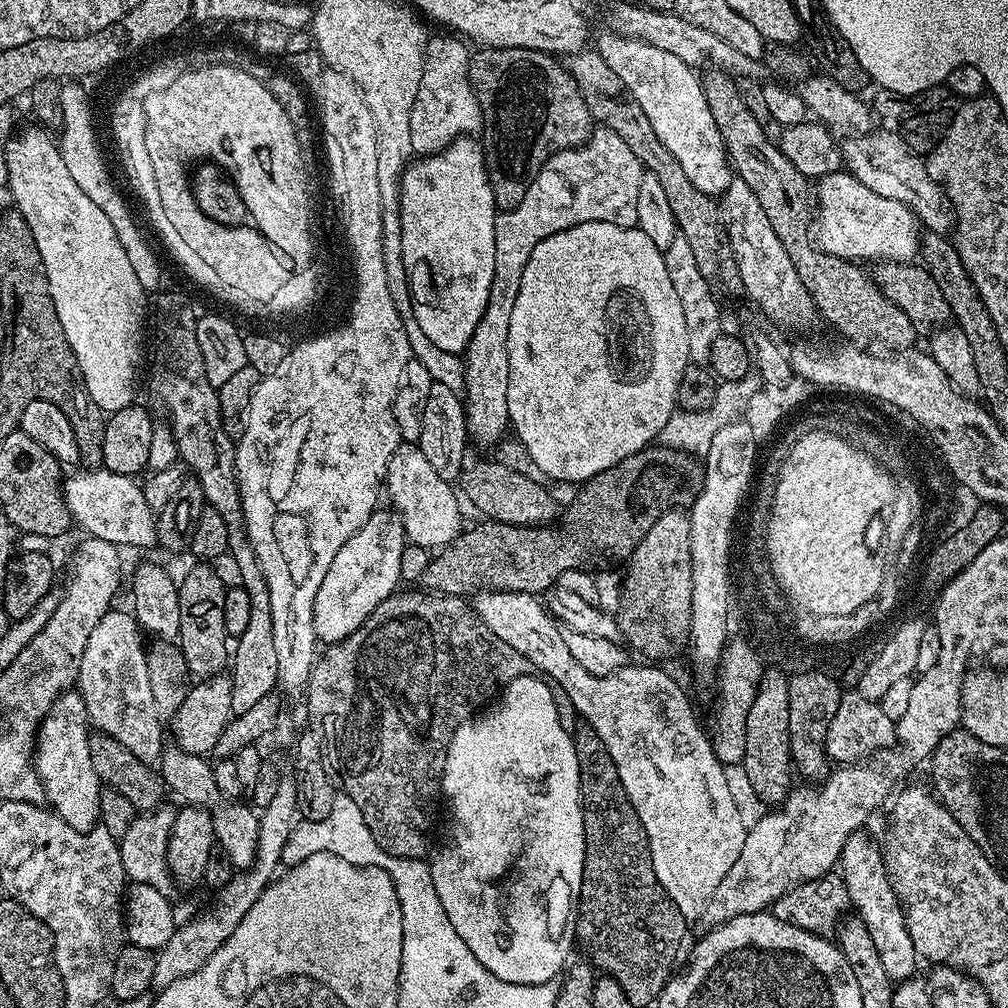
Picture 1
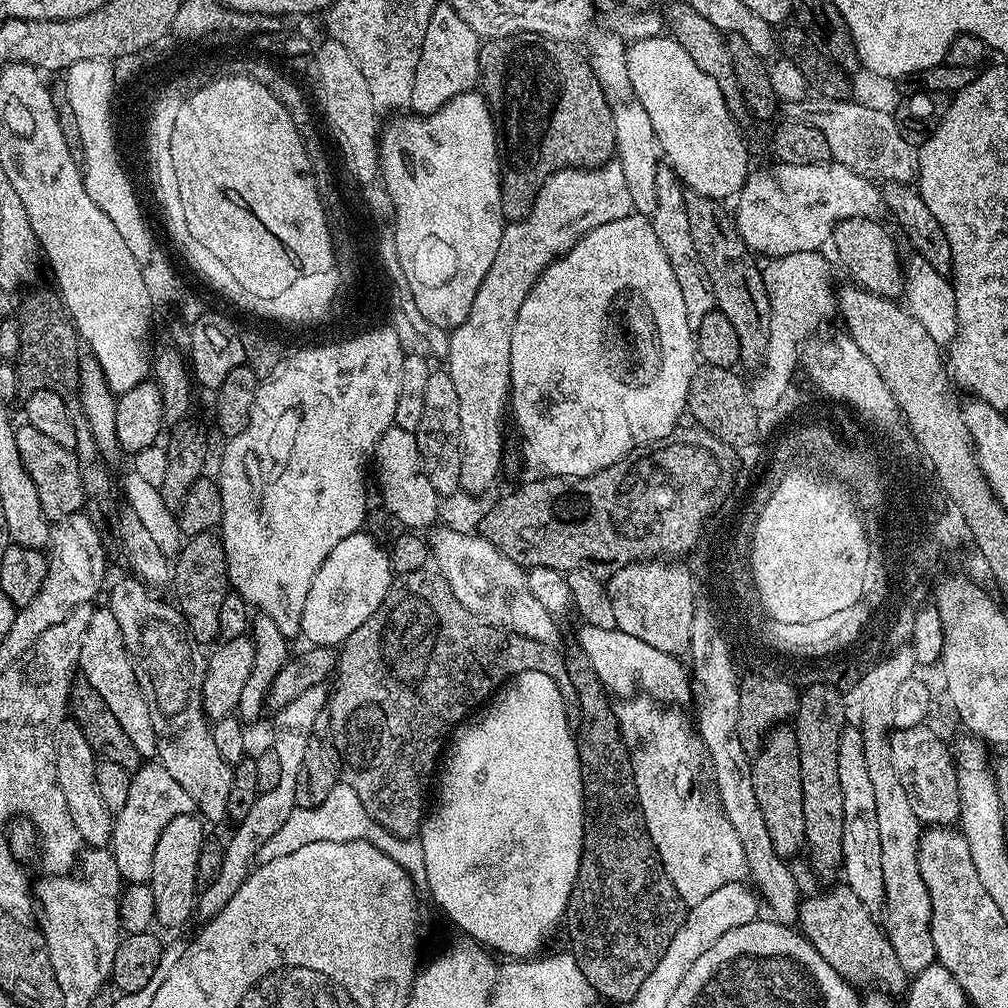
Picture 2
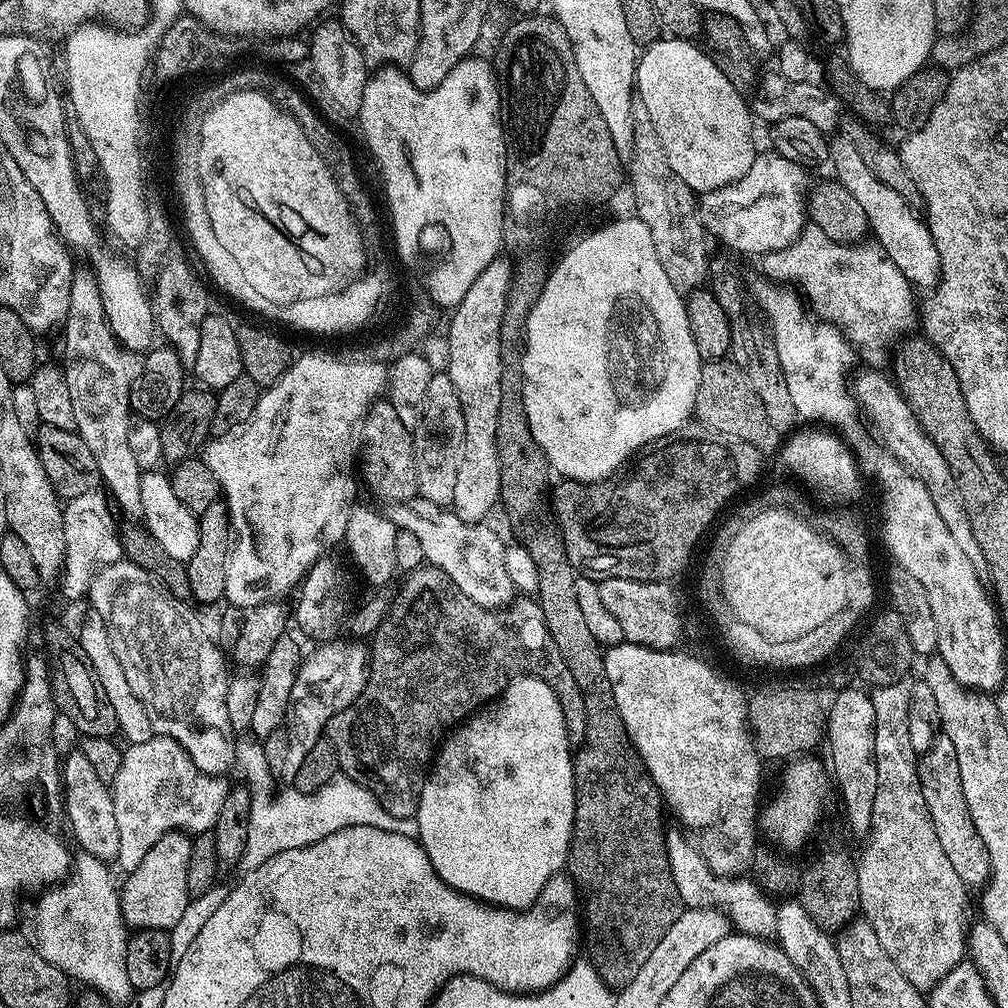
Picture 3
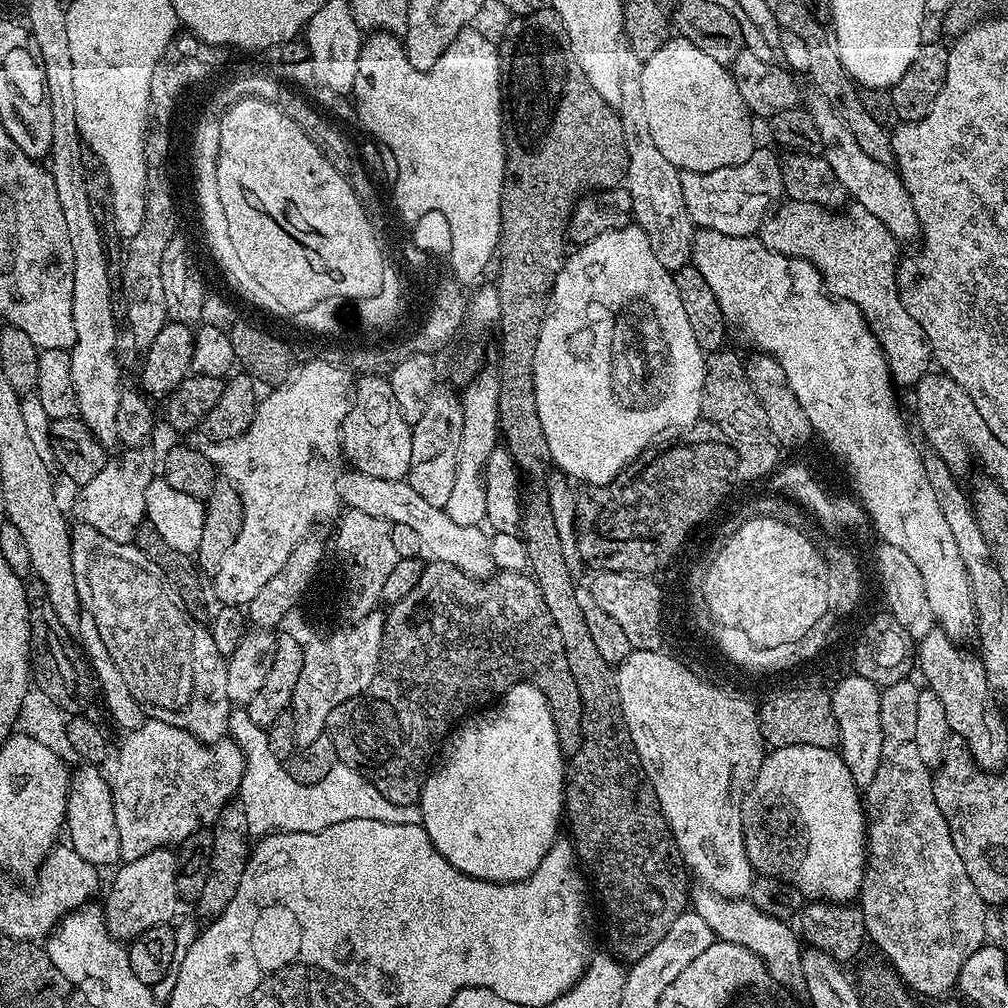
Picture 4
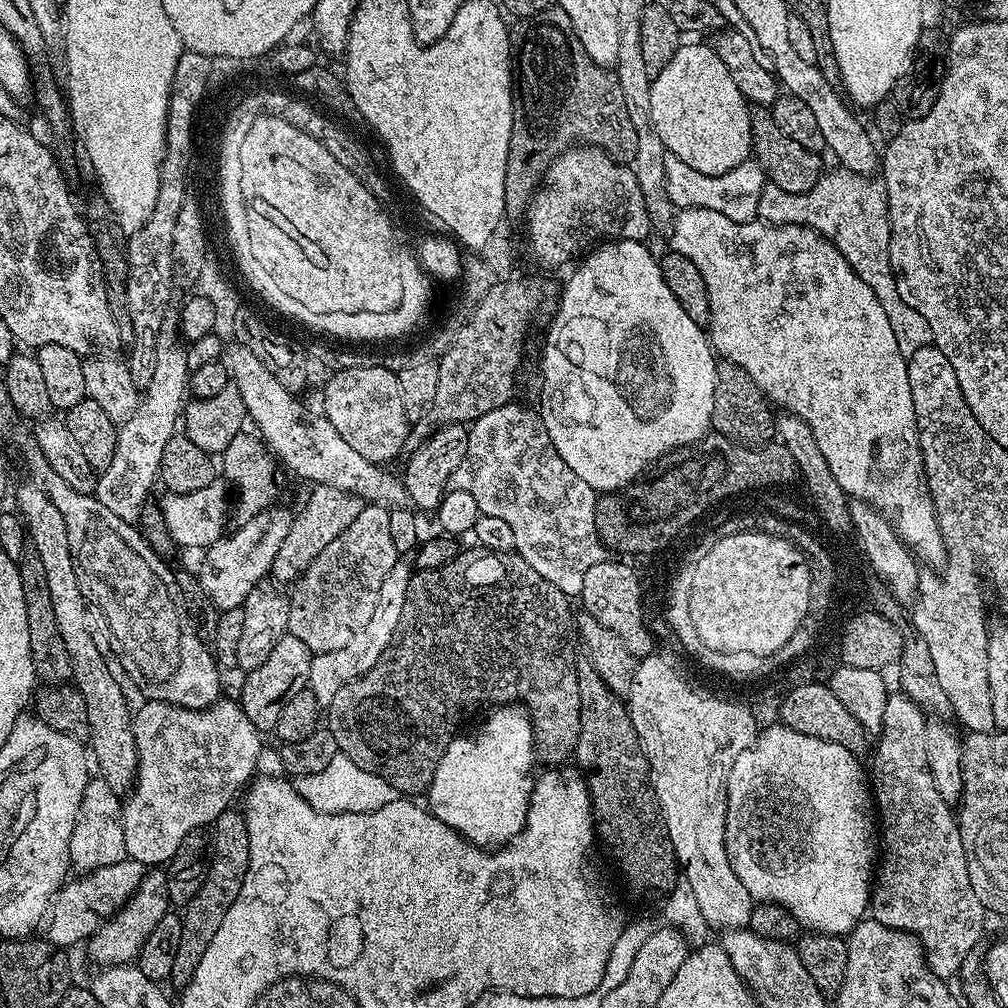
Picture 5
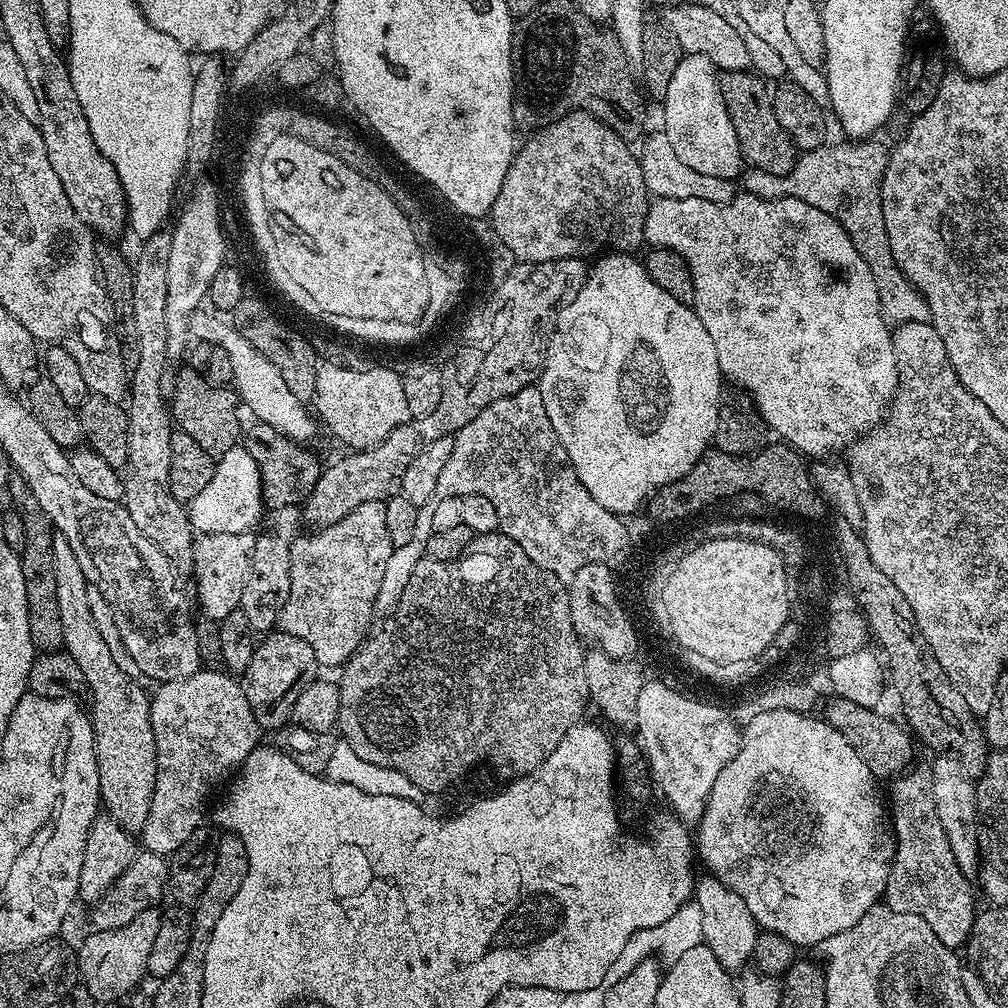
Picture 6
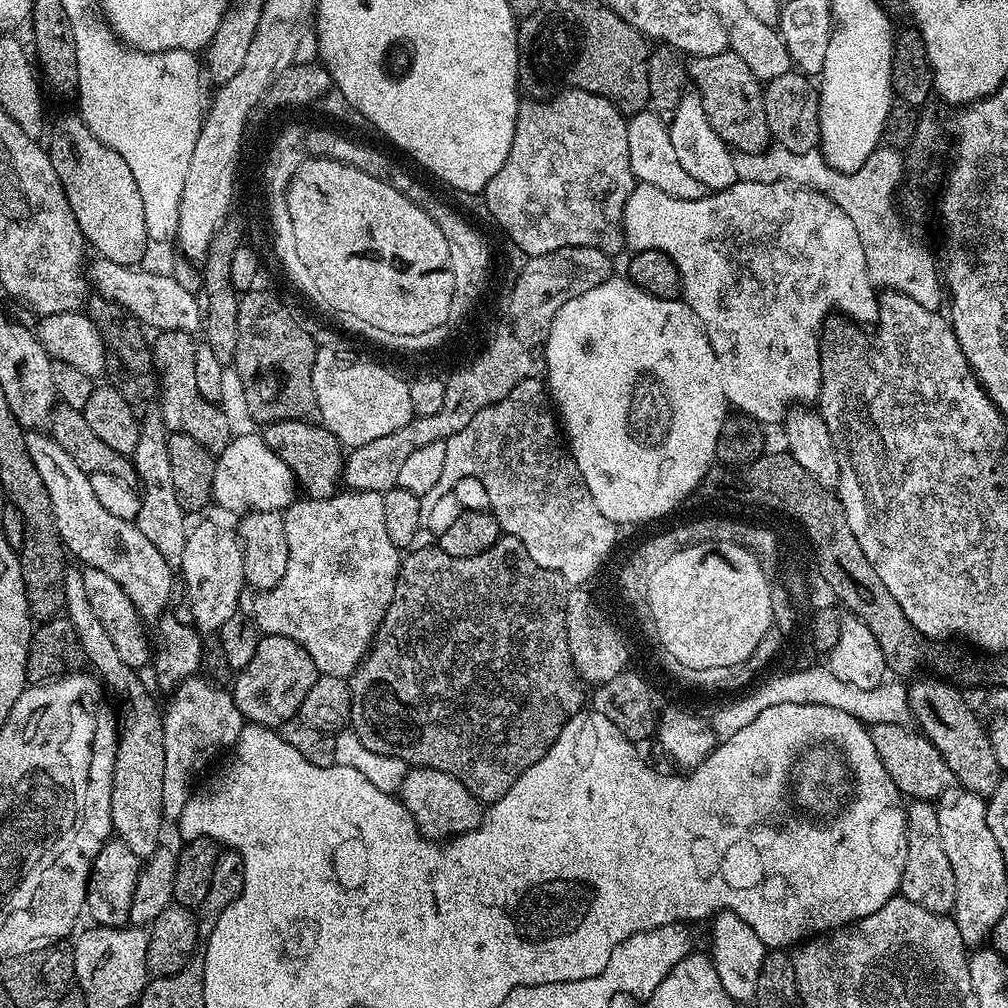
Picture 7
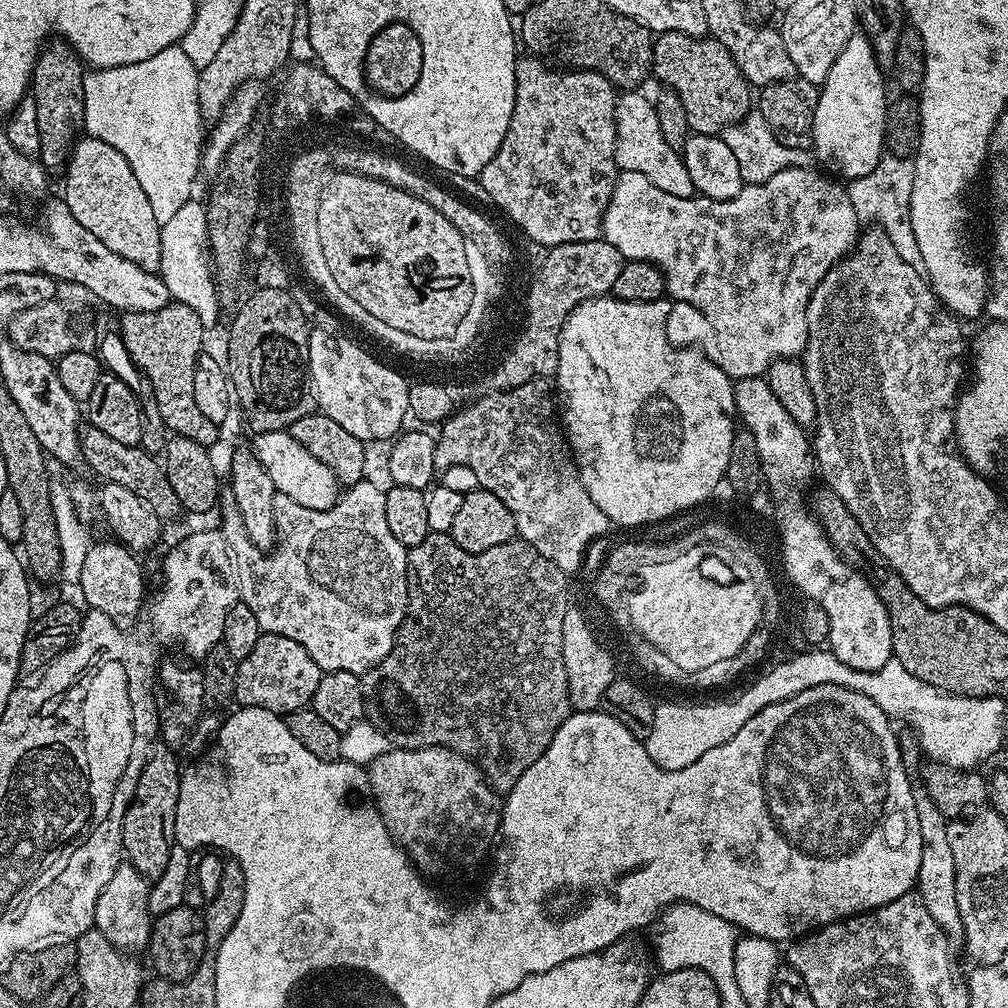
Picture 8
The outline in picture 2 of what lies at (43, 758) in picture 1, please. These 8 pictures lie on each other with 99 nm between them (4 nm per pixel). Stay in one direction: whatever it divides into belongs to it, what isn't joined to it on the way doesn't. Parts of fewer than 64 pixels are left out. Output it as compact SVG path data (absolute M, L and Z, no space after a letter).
M71 718L65 719L56 734L56 765L62 794L66 794L66 806L70 806L70 818L74 818L74 826L78 826L78 834L82 834L85 845L88 848L108 848L112 842L114 816L106 810L106 806L102 806L102 798L98 798L97 759L90 742L86 742L86 734L82 734L76 721Z

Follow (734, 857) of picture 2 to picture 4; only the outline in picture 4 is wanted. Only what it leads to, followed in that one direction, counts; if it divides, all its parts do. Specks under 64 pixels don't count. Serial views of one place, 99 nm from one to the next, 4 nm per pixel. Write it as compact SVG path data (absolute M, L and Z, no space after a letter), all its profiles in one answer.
M696 886L690 892L690 908L698 914L698 918L704 919L706 926L710 926L713 937L716 940L725 940L731 944L738 946L746 946L746 950L750 950L754 954L758 954L764 959L764 965L770 970L773 978L789 990L798 990L804 988L804 975L802 974L802 940L798 935L797 929L793 927L787 920L779 920L778 918L770 918L770 914L762 914L762 910L758 910L758 906L754 906L751 900L745 898L742 900L731 900L725 896L714 894L714 890L703 886Z

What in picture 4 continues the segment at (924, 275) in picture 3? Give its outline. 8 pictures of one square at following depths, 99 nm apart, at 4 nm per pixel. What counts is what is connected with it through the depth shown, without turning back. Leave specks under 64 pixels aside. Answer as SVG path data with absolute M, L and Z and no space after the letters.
M815 94L809 96L806 107L814 118L814 126L818 126L818 138L822 138L822 155L826 162L830 162L830 170L834 170L838 182L842 182L849 197L853 201L857 200L864 212L874 214L874 218L878 218L878 222L882 222L882 226L890 230L896 241L904 242L912 239L915 241L920 235L920 223L914 214L910 194L900 181L899 172L882 162L874 162L870 154L863 152L854 134L846 130L846 122L842 122L842 118L838 118L834 110L830 110L830 102L826 102L826 98Z

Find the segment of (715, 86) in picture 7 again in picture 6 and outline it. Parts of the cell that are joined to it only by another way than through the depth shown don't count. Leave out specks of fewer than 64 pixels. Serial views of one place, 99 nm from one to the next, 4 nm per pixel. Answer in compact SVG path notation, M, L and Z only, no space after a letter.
M752 70L726 72L720 76L720 93L726 102L730 122L734 122L734 134L738 134L745 165L785 176L797 162L798 149L772 112L772 92L764 84L767 84L765 77Z

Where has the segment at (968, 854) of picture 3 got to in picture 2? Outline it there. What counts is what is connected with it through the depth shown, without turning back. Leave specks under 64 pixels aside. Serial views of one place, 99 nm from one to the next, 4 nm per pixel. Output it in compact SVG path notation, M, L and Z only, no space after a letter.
M901 728L891 733L892 761L900 781L908 790L914 814L924 826L952 826L960 819L960 791L956 777L956 762L951 751L944 752L944 744L928 729Z

